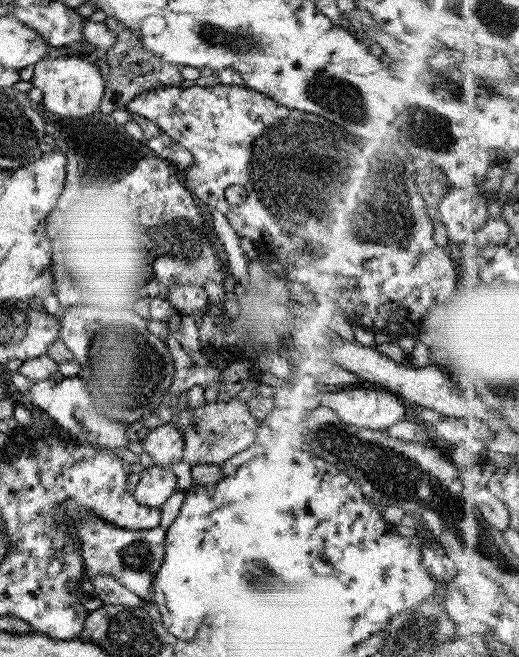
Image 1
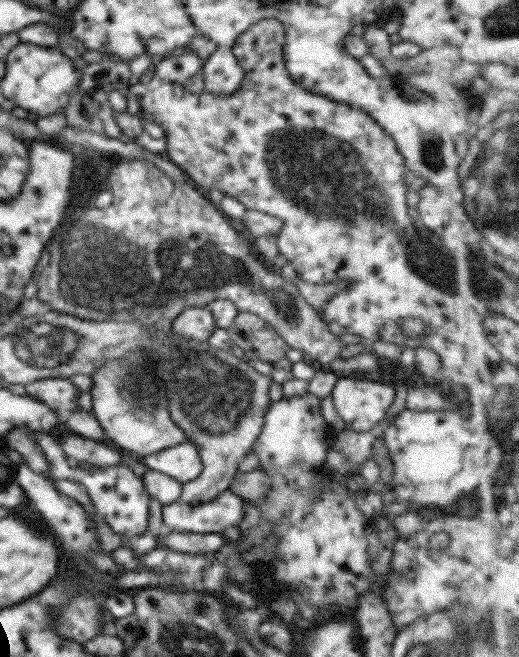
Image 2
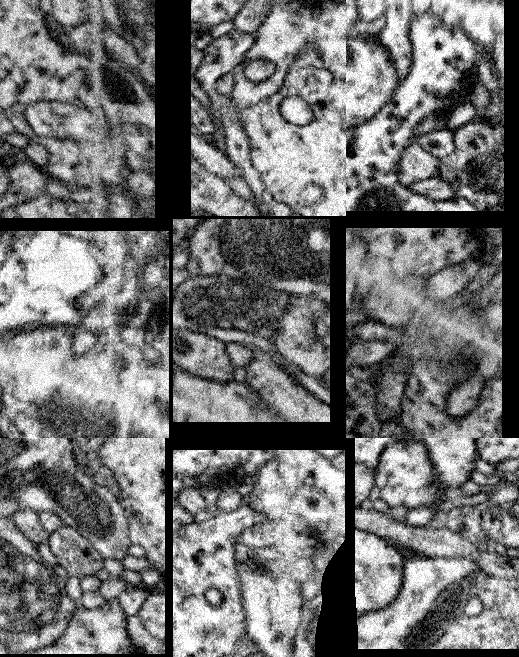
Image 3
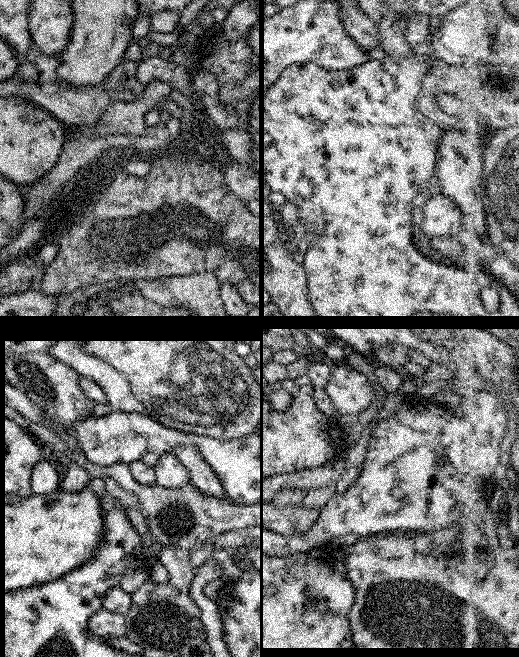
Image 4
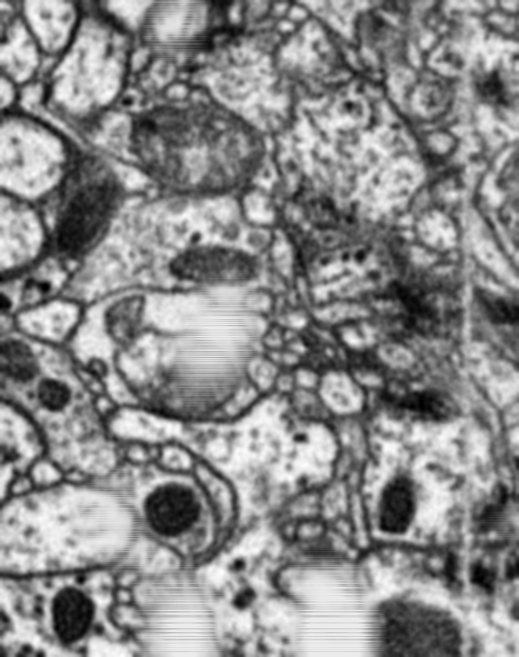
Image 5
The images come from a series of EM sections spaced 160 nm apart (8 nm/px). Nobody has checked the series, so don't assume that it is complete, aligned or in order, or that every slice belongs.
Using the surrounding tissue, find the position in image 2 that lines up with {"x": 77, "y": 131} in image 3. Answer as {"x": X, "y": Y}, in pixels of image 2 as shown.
{"x": 449, "y": 333}

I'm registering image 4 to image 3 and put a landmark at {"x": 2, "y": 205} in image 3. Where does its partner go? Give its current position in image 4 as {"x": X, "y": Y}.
{"x": 376, "y": 417}

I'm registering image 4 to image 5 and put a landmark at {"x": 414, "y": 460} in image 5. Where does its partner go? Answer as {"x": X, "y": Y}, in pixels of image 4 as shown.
{"x": 417, "y": 450}

